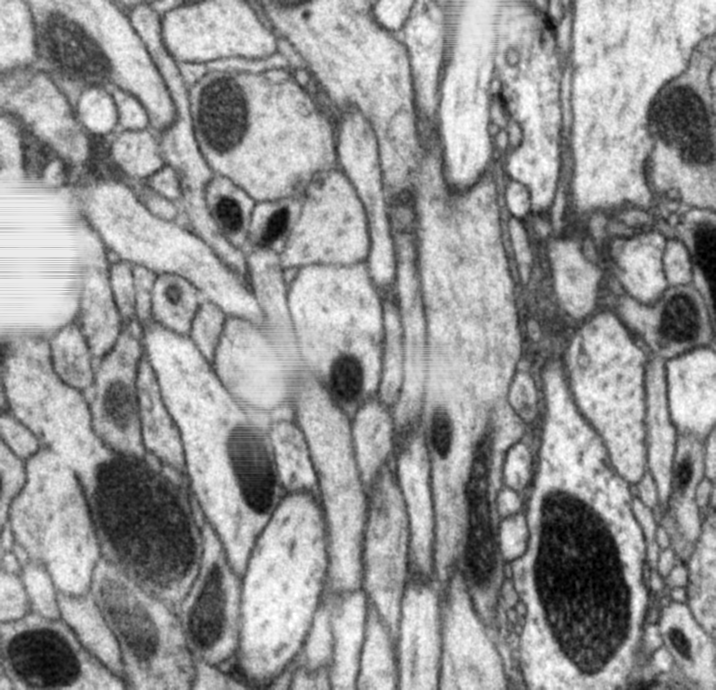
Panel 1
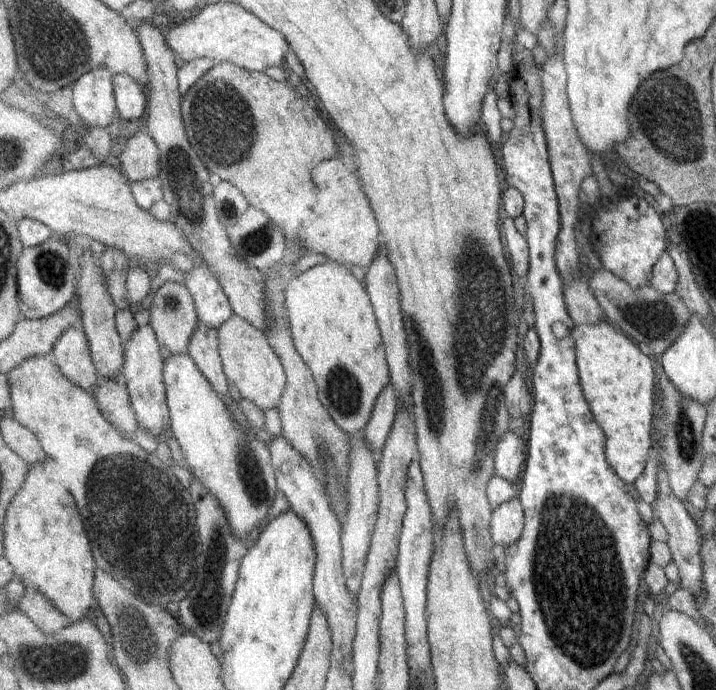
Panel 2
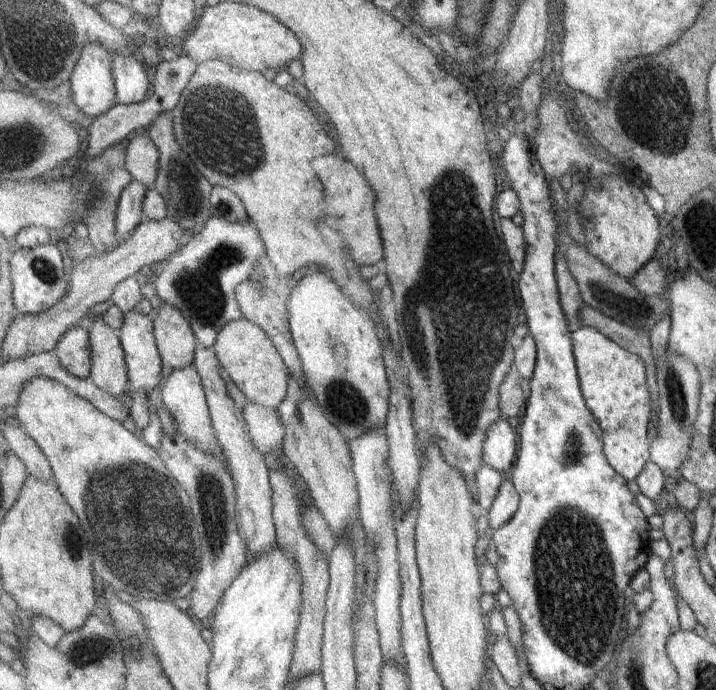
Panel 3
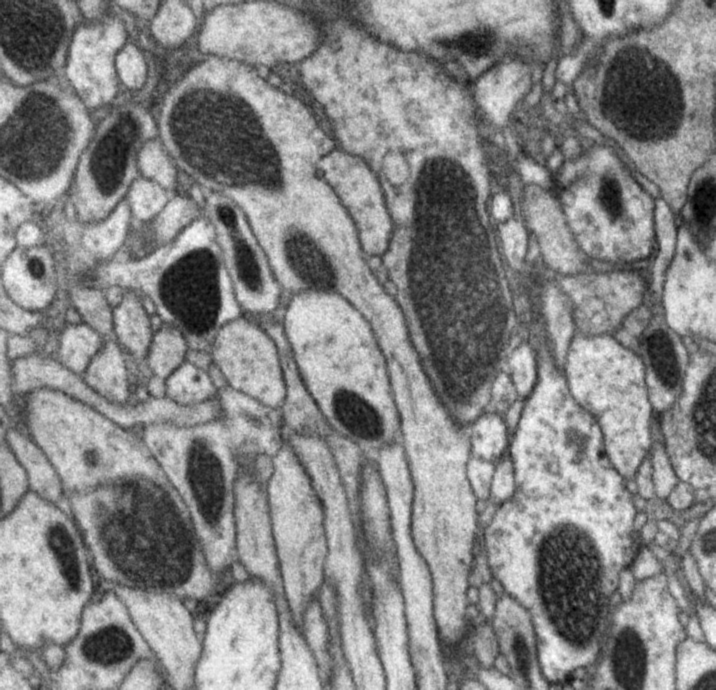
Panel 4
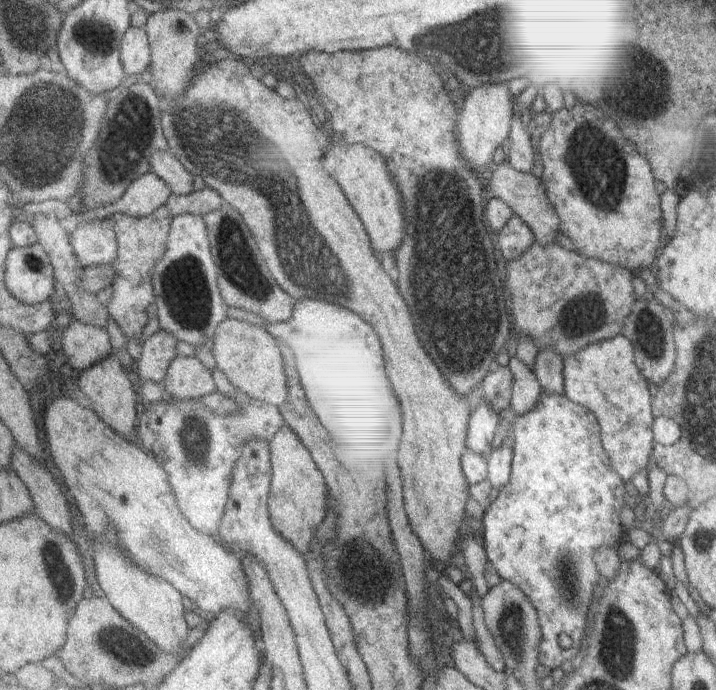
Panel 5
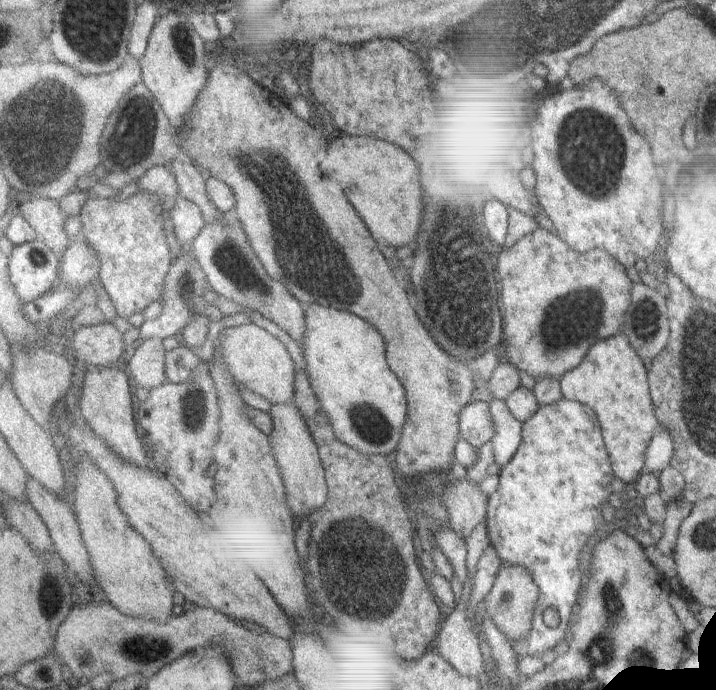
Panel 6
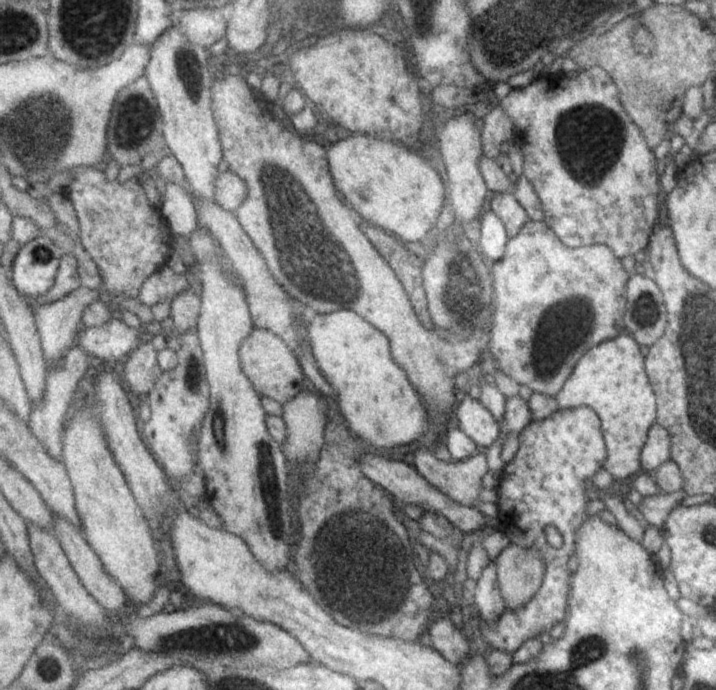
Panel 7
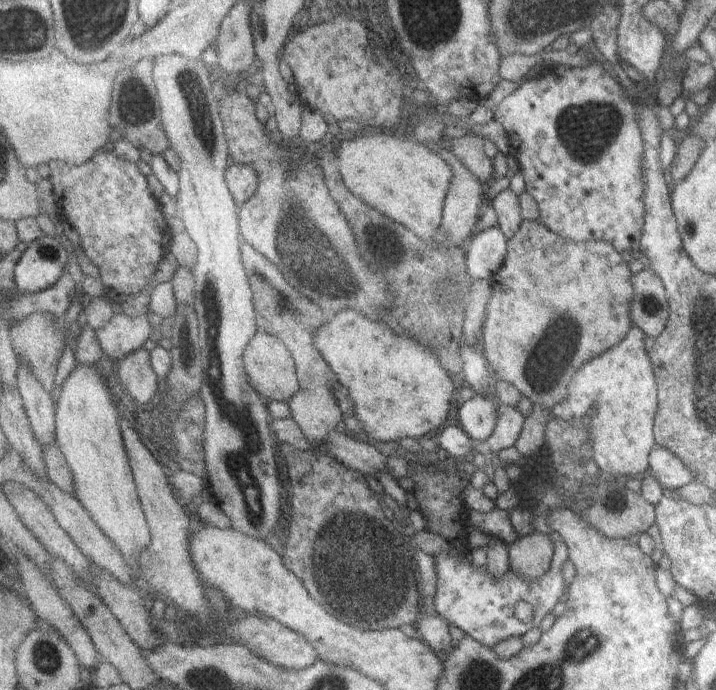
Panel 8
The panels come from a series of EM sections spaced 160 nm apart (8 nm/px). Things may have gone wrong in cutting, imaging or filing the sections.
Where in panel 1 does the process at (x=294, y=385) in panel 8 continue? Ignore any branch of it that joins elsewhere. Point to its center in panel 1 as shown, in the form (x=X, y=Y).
(x=247, y=362)

